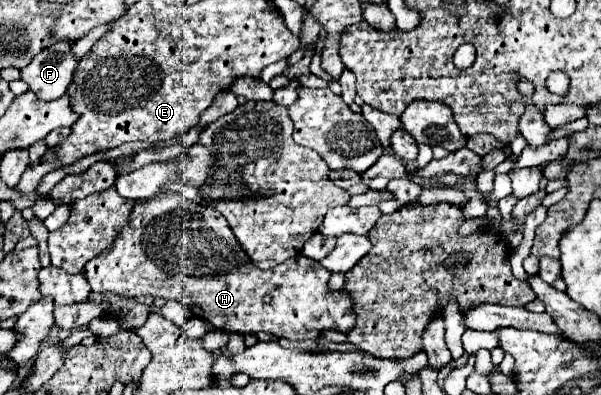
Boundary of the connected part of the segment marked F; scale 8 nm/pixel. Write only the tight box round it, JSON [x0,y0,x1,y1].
[20,42,78,102]

